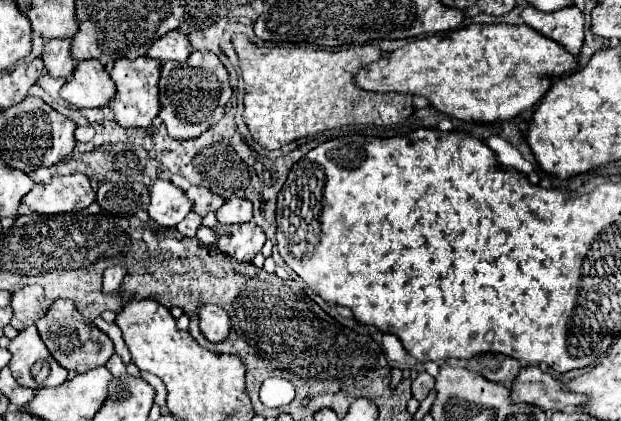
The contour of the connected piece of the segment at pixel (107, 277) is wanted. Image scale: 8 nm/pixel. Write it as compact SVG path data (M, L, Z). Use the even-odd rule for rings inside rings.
M111 266L105 270L103 274L103 292L111 294L121 286L121 280L125 276L125 268L123 266Z

